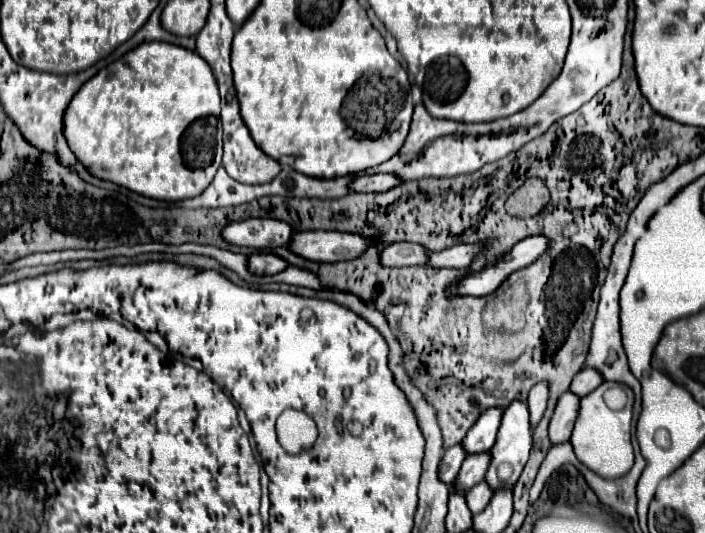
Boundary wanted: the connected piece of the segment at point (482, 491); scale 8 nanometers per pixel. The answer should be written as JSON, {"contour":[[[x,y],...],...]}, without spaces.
{"contour":[[[485,480],[479,482],[479,484],[475,484],[475,486],[469,490],[469,510],[471,510],[473,514],[483,512],[485,506],[489,504],[491,496],[493,496],[493,490],[491,490],[491,486],[489,486]]]}

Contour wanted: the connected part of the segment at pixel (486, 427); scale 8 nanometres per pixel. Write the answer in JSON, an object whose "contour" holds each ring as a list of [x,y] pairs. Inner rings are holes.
{"contour":[[[487,408],[479,420],[473,424],[473,428],[467,432],[465,436],[465,450],[467,454],[475,454],[475,452],[485,452],[491,450],[495,440],[497,440],[497,430],[501,426],[501,418],[503,418],[503,408]]]}

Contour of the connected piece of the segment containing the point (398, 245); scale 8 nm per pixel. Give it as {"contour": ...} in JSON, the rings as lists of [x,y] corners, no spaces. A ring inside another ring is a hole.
{"contour":[[[395,242],[381,252],[385,266],[425,266],[429,262],[429,250],[415,242]]]}

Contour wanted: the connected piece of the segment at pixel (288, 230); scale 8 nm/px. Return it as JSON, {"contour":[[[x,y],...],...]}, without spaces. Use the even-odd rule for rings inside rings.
{"contour":[[[249,218],[243,222],[227,224],[223,232],[225,240],[237,246],[249,246],[257,250],[287,246],[293,238],[293,228],[275,218]]]}

